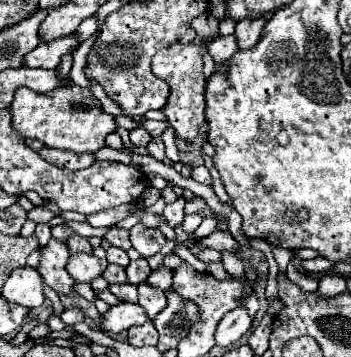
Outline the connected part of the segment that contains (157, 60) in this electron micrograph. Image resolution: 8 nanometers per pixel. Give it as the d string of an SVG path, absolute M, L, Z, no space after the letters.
M174 44L174 46L162 48L152 58L152 72L158 78L162 78L164 82L168 82L168 86L170 86L170 96L168 96L168 102L162 108L162 112L168 118L168 122L174 126L176 136L180 136L182 140L194 140L200 132L200 126L204 124L206 78L204 78L202 68L204 68L204 64L202 64L202 56L200 56L200 46L196 46L196 44Z

